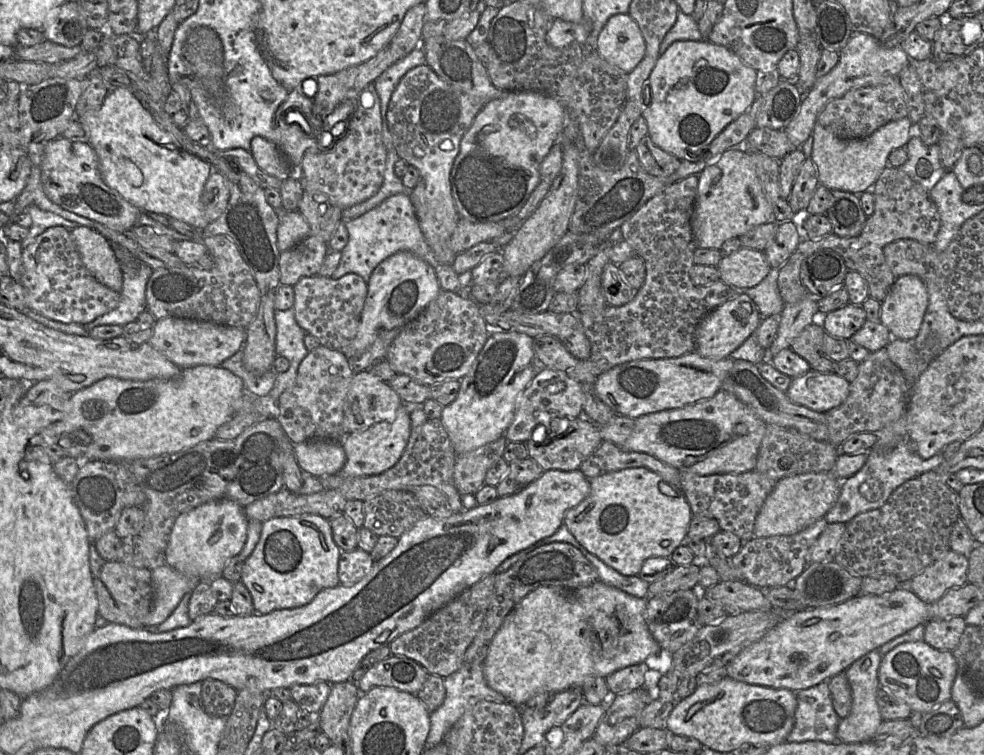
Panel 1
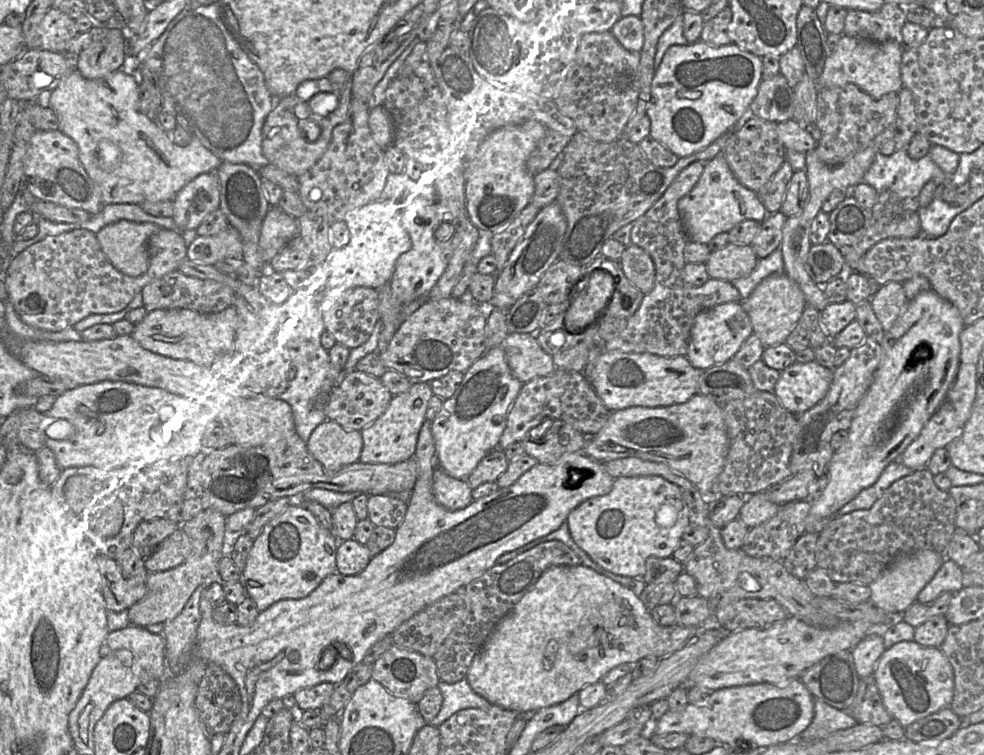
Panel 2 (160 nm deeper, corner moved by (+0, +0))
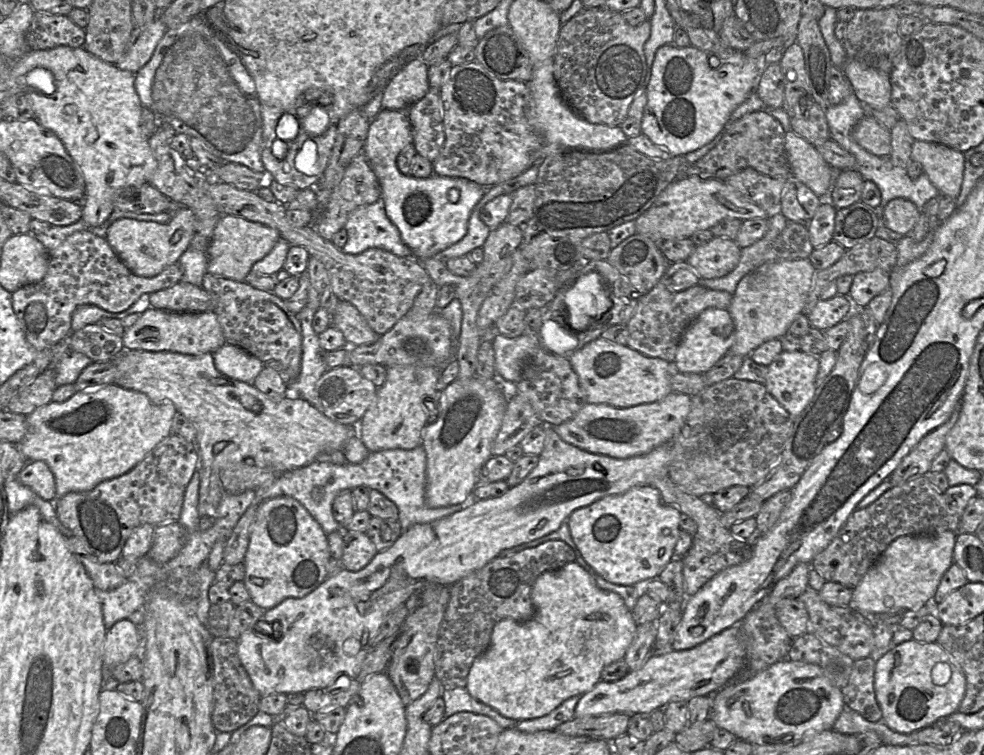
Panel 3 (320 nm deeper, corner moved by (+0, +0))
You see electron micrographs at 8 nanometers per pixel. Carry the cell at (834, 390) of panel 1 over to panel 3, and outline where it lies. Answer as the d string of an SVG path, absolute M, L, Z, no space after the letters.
M782 351L767 366L764 386L792 418L812 399L819 369L818 357L799 351Z

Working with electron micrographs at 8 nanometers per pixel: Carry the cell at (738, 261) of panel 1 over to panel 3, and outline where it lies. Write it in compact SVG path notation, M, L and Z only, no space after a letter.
M713 237L703 245L696 246L686 262L700 278L720 278L730 273L739 263L741 248L730 239Z

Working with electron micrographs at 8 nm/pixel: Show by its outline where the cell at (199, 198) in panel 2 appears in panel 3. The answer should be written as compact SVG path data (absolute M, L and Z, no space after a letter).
M180 206L166 224L129 218L118 219L109 226L105 239L131 273L152 278L179 261L180 256L190 246L195 230L194 212L188 207Z

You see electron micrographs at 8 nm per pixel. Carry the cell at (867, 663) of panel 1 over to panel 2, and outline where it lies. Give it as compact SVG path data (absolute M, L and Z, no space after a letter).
M881 632L866 636L851 650L852 657L860 678L872 675L876 665L886 650Z

